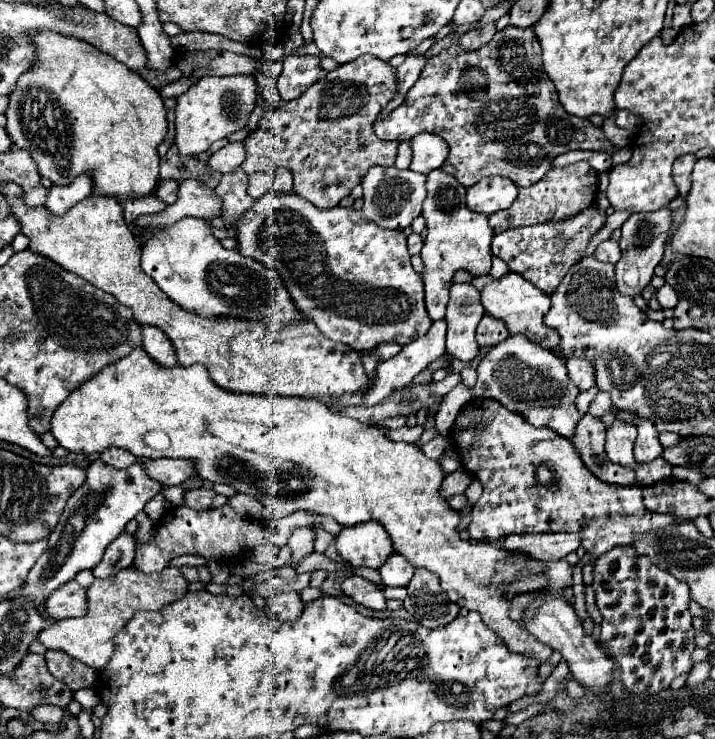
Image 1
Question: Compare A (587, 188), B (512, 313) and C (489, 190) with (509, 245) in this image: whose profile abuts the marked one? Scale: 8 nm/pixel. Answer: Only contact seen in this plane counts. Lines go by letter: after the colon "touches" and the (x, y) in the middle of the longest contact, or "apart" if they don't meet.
A: touches (544, 223)
B: touches (530, 282)
C: apart

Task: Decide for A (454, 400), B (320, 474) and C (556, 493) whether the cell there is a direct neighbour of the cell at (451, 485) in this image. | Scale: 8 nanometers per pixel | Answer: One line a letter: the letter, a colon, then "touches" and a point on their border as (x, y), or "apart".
A: apart
B: touches (439, 489)
C: touches (467, 472)

